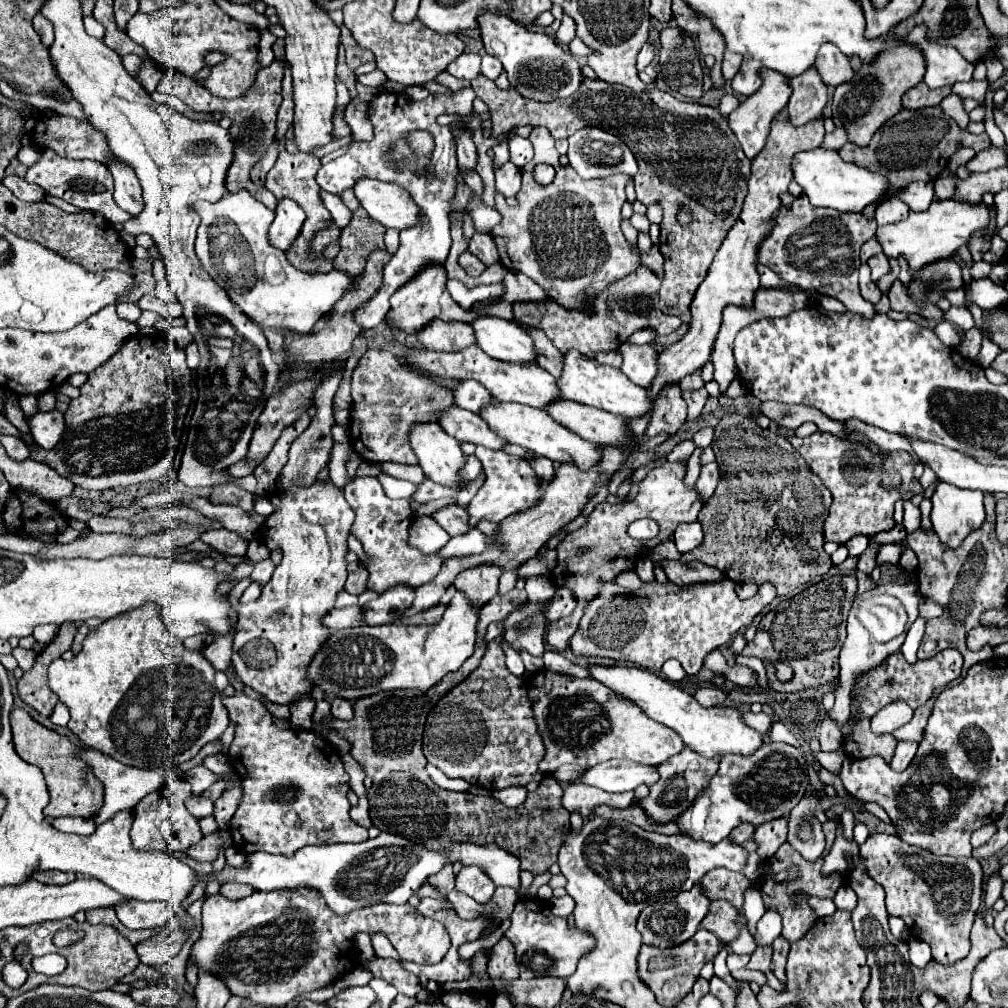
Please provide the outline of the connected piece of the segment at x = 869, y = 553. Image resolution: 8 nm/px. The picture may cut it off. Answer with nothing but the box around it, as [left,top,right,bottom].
[857,543,879,575]

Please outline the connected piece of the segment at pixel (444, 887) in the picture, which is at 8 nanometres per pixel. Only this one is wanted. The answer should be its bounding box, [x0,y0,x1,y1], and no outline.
[429,865,455,895]

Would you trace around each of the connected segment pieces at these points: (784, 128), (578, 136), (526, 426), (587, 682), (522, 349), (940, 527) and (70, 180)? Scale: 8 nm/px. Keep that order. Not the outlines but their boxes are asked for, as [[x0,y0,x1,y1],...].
[[647,109,825,399],[569,127,637,179],[481,403,603,471],[529,671,683,775],[471,317,537,365],[931,481,985,549],[25,151,131,223]]

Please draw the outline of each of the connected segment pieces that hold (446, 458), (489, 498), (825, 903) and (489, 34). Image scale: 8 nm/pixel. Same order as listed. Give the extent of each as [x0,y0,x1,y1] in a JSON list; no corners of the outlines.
[[411,425,467,487],[469,447,543,527],[808,897,837,917],[479,13,583,103]]

